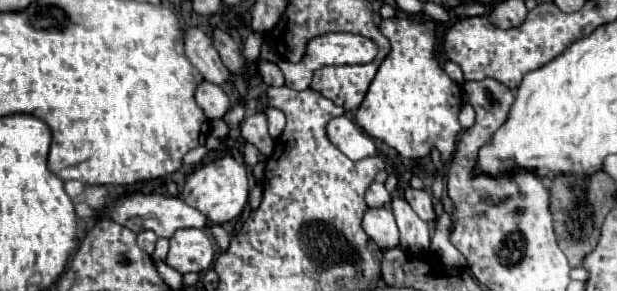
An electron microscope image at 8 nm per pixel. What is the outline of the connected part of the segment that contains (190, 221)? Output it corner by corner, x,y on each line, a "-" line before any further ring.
135,193
135,205
115,205
111,219
123,227
129,227
135,233
151,229
157,233
157,237
171,237
177,229
183,227
203,229
207,225
205,215
199,213
195,207
187,205
183,199
167,197
167,195
143,195
143,193

